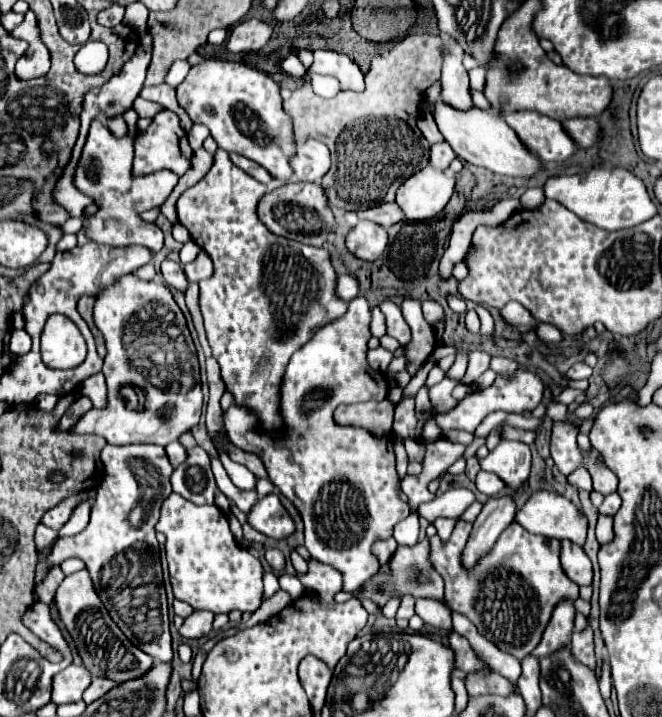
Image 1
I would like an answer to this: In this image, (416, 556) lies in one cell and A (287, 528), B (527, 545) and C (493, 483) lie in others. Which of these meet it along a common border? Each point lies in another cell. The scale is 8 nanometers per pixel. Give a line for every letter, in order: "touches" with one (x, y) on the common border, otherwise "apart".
A: apart
B: touches (436, 569)
C: apart

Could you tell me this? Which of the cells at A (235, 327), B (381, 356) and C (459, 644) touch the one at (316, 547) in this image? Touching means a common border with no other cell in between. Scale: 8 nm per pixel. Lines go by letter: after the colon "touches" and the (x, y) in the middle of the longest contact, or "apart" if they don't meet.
A: touches (281, 380)
B: touches (370, 366)
C: apart

